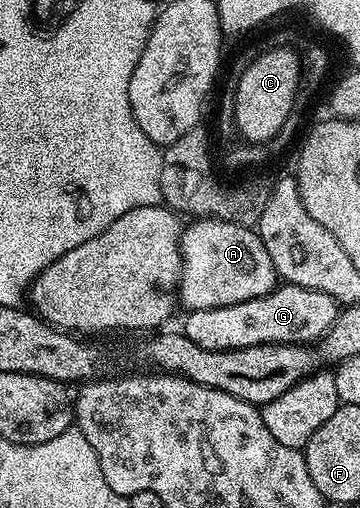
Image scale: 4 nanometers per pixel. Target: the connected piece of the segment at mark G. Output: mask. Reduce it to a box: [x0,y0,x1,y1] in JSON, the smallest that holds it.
[181,284,340,350]

